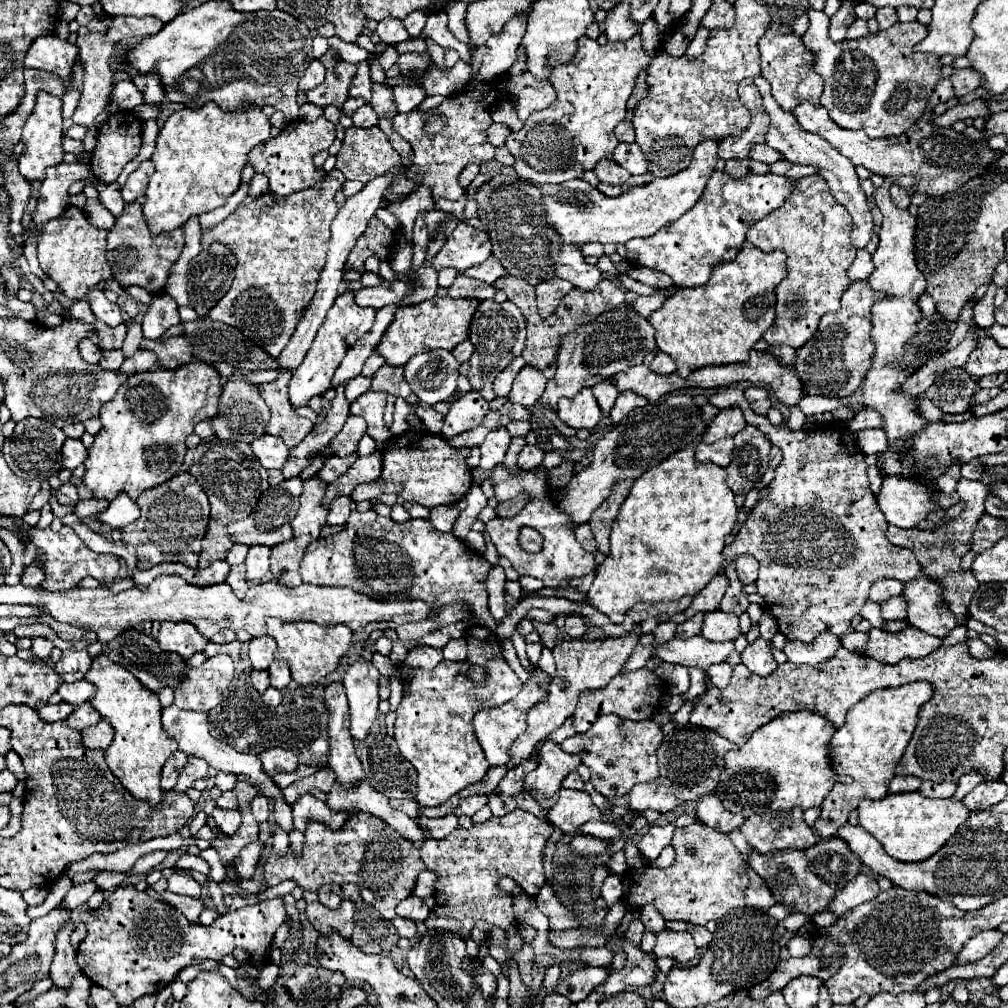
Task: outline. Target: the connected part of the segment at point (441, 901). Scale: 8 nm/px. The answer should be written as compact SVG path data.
M514 809L504 817L492 817L484 823L474 823L470 829L456 827L448 837L434 839L424 831L424 847L420 847L422 861L426 869L436 875L436 907L430 911L430 917L424 921L428 929L448 931L470 939L470 931L476 921L484 919L500 927L508 939L506 949L520 951L524 947L522 937L518 935L518 921L514 917L514 895L502 891L498 881L508 875L516 885L530 897L536 897L546 881L542 869L542 851L554 833L554 827L532 813Z

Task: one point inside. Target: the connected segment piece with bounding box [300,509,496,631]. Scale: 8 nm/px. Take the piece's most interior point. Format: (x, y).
(385, 560)

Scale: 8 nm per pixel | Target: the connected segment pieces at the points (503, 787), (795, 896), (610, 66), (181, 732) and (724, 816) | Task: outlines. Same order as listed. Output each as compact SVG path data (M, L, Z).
M524 759L520 765L512 767L506 777L500 781L498 785L498 791L496 793L502 793L502 795L508 795L508 797L514 797L518 795L520 791L524 791L524 775L532 769L538 767L538 761L536 759Z
M838 837L820 841L810 849L782 849L768 855L760 855L750 847L748 865L768 883L778 903L786 903L792 907L792 911L806 913L810 917L816 911L826 911L830 899L834 897L834 891L842 889L844 883L856 877L862 867L860 859L856 859L848 845Z
M586 35L580 37L576 59L552 71L550 83L554 85L556 101L544 111L534 111L524 127L506 139L508 145L504 147L516 159L516 177L536 185L564 183L582 177L584 171L592 171L598 161L612 159L618 145L614 127L624 121L626 101L636 85L636 75L648 65L650 57L642 49L640 35L604 47Z
M170 705L170 707L164 707L162 709L162 727L166 731L166 735L170 739L174 739L178 743L178 749L186 755L194 755L198 759L204 759L212 769L216 771L226 771L226 773L236 773L236 775L246 775L250 777L248 781L254 781L254 783L260 783L262 785L262 791L266 793L266 797L274 799L274 821L276 825L280 825L284 831L292 831L292 807L284 801L282 797L282 791L278 789L278 785L268 779L268 775L264 775L262 771L262 763L256 755L250 755L250 753L238 753L234 751L228 743L224 741L218 741L216 737L210 735L208 731L208 721L206 721L206 713L200 713L200 711L182 711L178 709L176 705Z
M706 795L698 801L698 819L708 825L708 827L714 827L722 833L730 833L732 829L738 829L742 823L744 823L744 817L742 815L736 815L736 813L730 813L722 803L720 803L720 797L716 795Z

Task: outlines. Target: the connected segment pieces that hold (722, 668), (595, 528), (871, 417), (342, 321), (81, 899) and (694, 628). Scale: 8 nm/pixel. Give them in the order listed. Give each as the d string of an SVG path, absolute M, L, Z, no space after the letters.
M716 663L716 665L708 667L708 679L710 679L712 687L724 689L728 685L730 677L732 677L732 667L728 663Z
M624 479L620 483L616 483L616 487L612 489L612 495L592 513L592 519L590 519L590 529L594 533L594 539L596 539L596 549L602 553L602 555L608 555L608 537L610 537L610 527L618 515L618 509L620 505L624 503L630 487L632 487L634 479Z
M862 407L848 425L848 429L852 433L858 433L858 431L870 429L870 427L884 427L884 423L880 423L880 415L876 415L876 411L872 411L868 407Z
M348 291L348 293L344 293L344 295L340 295L336 299L334 307L328 311L326 321L318 329L318 335L316 335L310 351L306 353L302 365L292 371L288 397L290 397L290 403L294 407L304 407L304 405L308 405L308 401L314 395L322 395L322 393L326 393L330 389L332 375L338 369L338 365L342 363L348 347L352 347L366 331L370 331L370 327L374 323L374 317L376 317L376 309L372 309L372 307L358 307L354 303L354 293L352 291Z
M86 881L86 883L78 883L78 885L72 885L72 889L68 891L68 895L64 897L62 905L70 907L70 909L76 909L80 905L84 905L88 901L88 897L92 893L100 891L100 887L94 883L94 881Z
M696 615L684 623L678 625L678 631L676 631L676 637L680 639L688 639L692 635L700 635L700 629L702 629L702 615Z

